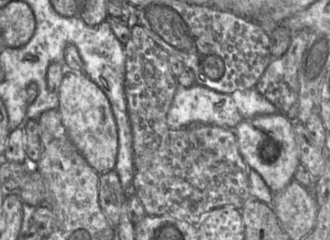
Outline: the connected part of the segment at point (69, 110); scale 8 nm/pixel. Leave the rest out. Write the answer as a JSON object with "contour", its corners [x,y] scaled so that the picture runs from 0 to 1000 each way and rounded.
{"contour":[[[200,292],[176,400],[176,458],[212,588],[297,725],[342,708],[358,642],[358,554],[324,400],[258,304],[215,292]]]}

